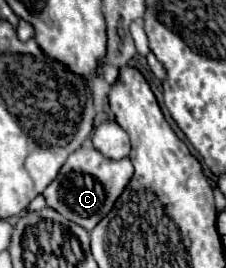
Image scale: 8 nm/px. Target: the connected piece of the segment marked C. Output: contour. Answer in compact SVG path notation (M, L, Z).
M81 147L61 167L57 179L53 179L47 189L43 191L43 197L47 201L47 207L55 209L69 221L81 225L83 229L91 231L113 207L119 193L125 189L127 181L131 179L131 161L119 159L119 161L107 161L99 151L93 147Z

